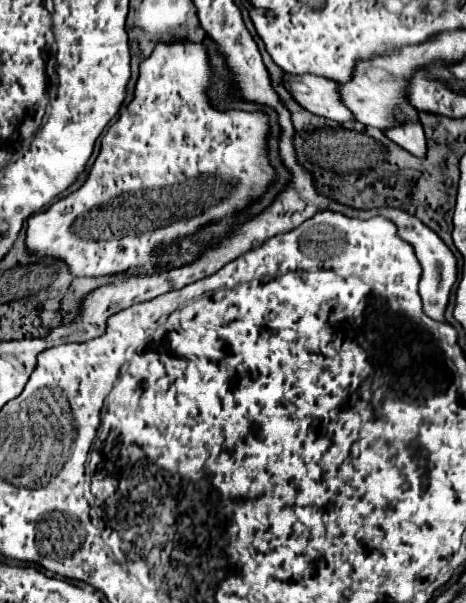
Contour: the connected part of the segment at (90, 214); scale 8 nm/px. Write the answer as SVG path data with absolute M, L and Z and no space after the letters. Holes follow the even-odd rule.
M157 44L153 56L141 62L135 98L103 136L101 152L85 184L29 218L27 248L37 256L65 260L75 276L105 276L127 268L165 264L181 254L177 236L195 234L207 222L221 222L229 212L241 210L261 196L275 176L267 156L263 158L263 152L267 154L267 116L263 112L215 110L205 94L209 78L211 66L203 44ZM159 244L163 254L155 262Z

